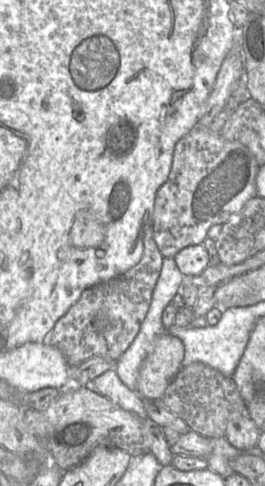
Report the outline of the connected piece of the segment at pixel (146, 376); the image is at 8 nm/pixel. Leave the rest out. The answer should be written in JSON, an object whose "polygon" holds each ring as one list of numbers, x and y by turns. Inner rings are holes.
{"polygon":[[165,333,158,337,144,360,138,376,137,392,144,399,161,399,165,390,181,368,184,346,177,337]]}

